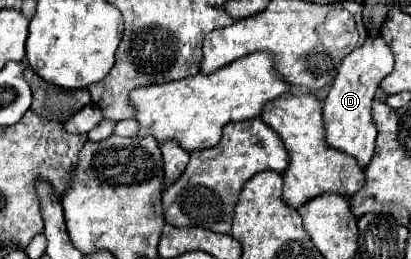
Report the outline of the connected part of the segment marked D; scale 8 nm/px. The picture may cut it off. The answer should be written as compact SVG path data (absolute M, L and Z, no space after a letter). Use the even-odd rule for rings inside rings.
M381 35L367 37L361 47L353 49L343 59L323 105L327 143L343 153L353 155L361 167L369 165L375 149L375 137L377 137L377 129L371 119L371 103L381 81L393 71L393 65L395 65L395 57L389 43Z

